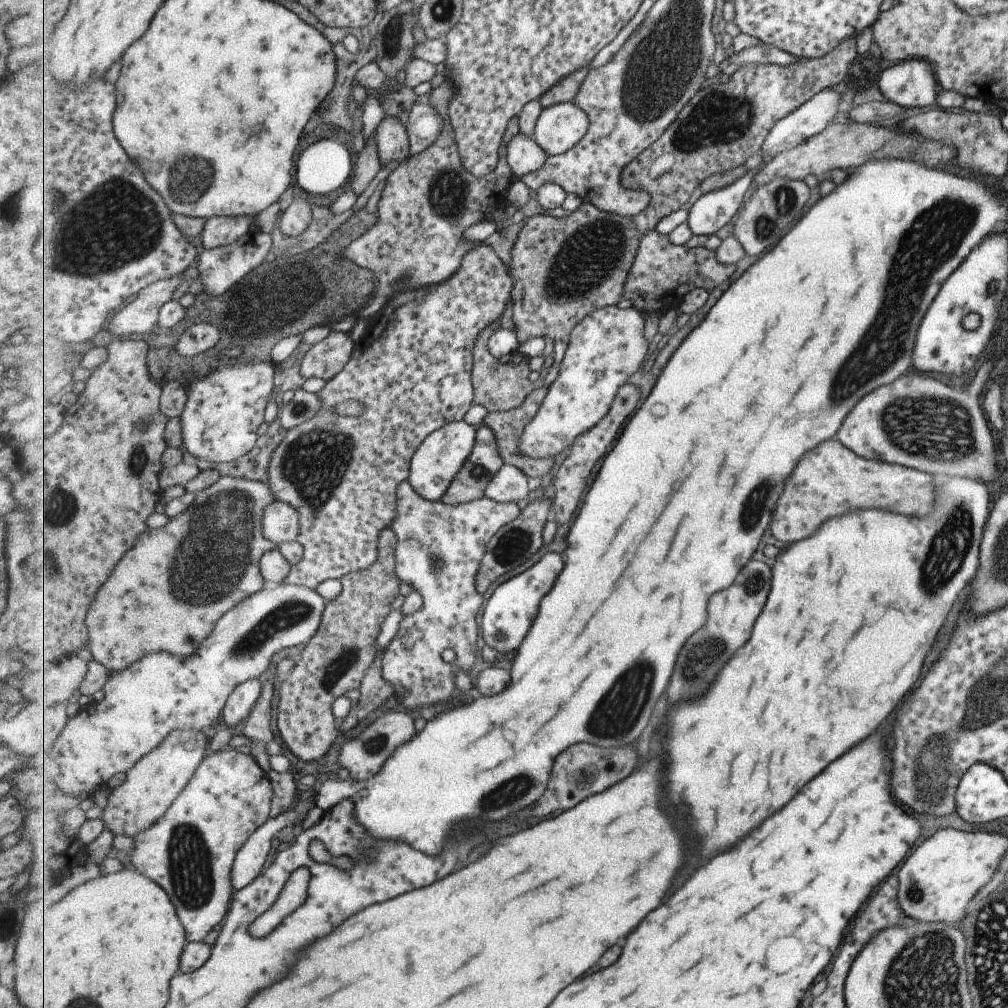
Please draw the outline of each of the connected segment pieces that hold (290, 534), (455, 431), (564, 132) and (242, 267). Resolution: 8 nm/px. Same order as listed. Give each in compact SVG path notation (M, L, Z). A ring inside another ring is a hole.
M275 501L265 511L262 529L276 545L297 541L302 529L299 511L289 503Z
M453 421L433 431L424 444L417 449L411 462L411 474L408 480L413 488L430 501L441 501L448 488L452 485L457 474L461 472L468 458L476 448L476 434L478 426L467 424L464 421Z
M575 102L561 103L543 110L533 138L550 156L562 155L582 141L589 127L587 112Z
M258 225L251 228L234 243L218 246L212 249L203 250L198 257L199 279L204 285L203 292L207 295L219 296L225 294L237 282L244 279L247 274L258 268L266 260L271 258L269 250L273 248L273 238L271 233L263 232Z

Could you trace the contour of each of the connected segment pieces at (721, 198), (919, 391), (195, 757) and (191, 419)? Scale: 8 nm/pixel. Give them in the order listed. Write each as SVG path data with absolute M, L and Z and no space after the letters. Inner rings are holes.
M762 163L761 166L750 170L743 178L724 189L701 196L691 207L687 220L694 234L708 237L710 234L717 234L725 224L729 224L733 216L740 211L739 208L743 206L756 172L763 166Z
M991 362L982 363L973 374L973 382L969 382L965 388L951 388L943 382L930 378L925 374L902 374L891 384L881 386L861 398L857 402L857 410L849 414L845 419L845 426L841 427L841 434L835 434L835 440L844 444L853 454L867 460L881 460L881 462L895 462L903 464L913 470L929 472L929 474L947 474L947 476L965 476L975 480L993 480L997 476L997 465L993 460L995 444L991 440L987 422L981 414L977 394L981 386L988 380Z
M173 731L163 744L142 758L128 772L124 783L111 790L103 809L104 822L113 836L125 835L135 838L160 821L192 780L205 754L209 754L209 741L210 737L201 731Z
M265 362L257 366L246 363L232 368L222 366L201 379L191 386L191 390L187 393L185 409L179 417L181 432L183 432L183 446L199 460L218 463L236 461L253 450L259 442L257 430L265 420L265 408L269 400L272 400L278 386L277 366L271 366L271 363L265 364Z

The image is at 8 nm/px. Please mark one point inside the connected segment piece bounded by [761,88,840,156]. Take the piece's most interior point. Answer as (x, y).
(813, 116)

